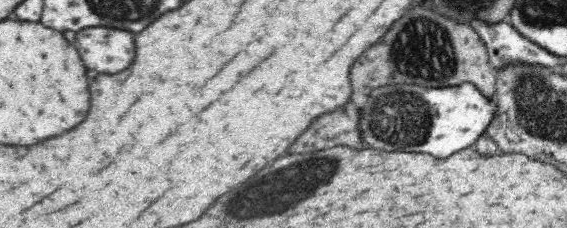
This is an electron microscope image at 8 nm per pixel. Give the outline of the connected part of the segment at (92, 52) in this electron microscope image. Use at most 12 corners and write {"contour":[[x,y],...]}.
{"contour":[[93,27],[76,33],[85,67],[119,73],[133,63],[129,31]]}

